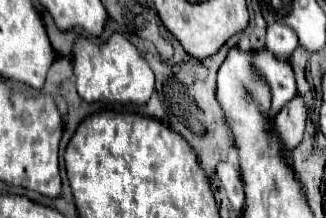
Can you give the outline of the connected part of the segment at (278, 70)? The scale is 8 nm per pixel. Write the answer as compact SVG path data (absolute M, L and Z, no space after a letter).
M262 49L254 53L254 67L266 77L272 89L270 115L274 117L298 93L290 59L278 59L276 55L270 55L266 49Z

